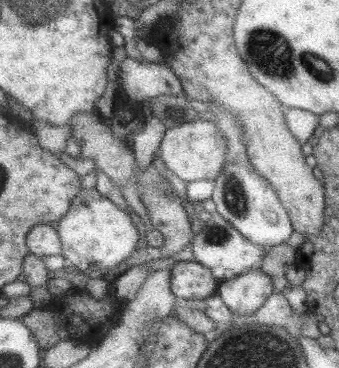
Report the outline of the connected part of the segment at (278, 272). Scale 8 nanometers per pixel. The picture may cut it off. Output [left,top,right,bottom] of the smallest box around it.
[260,243,296,292]

